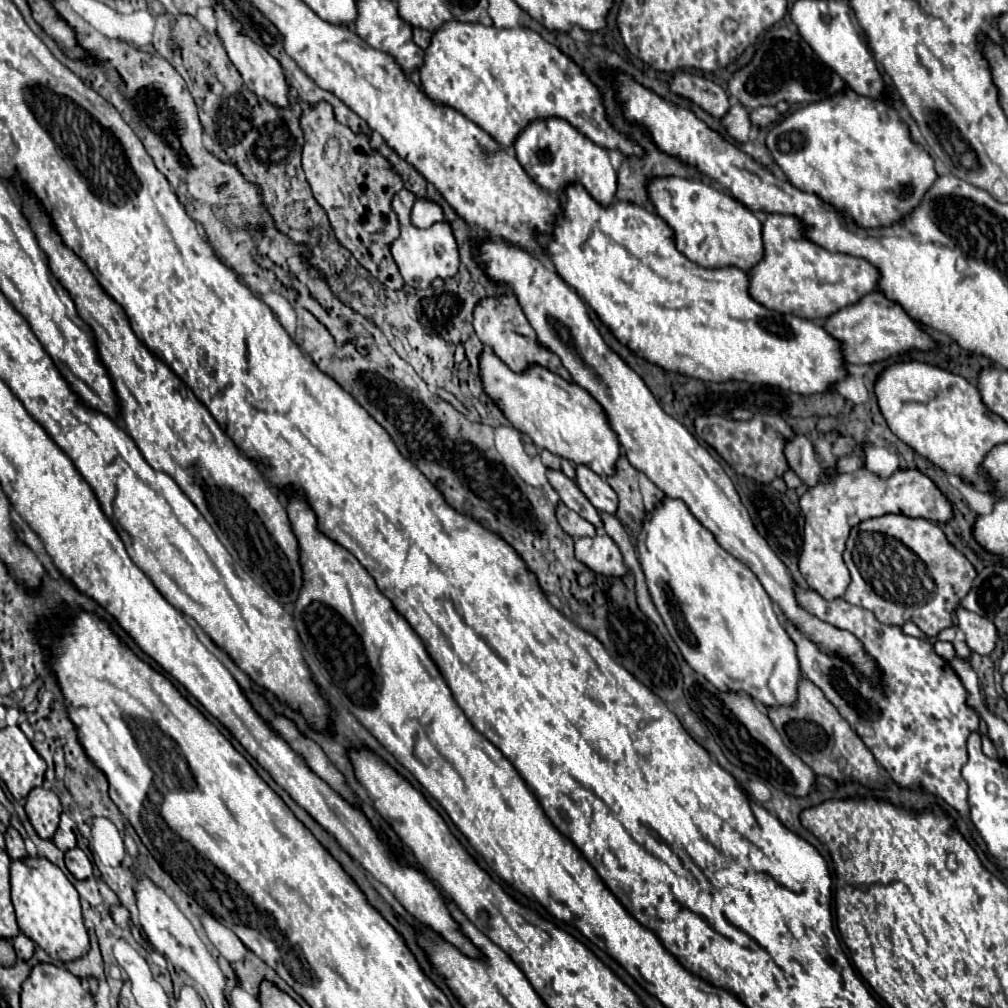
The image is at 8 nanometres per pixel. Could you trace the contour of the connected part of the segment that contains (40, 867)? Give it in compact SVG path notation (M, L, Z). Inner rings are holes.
M26 857L12 861L12 903L16 909L20 931L40 945L56 961L74 961L88 953L90 941L84 927L80 897L68 877L44 857Z

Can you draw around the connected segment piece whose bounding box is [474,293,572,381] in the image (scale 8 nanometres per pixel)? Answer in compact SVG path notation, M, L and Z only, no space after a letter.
M506 293L506 295L500 295L500 297L484 297L484 299L480 299L478 305L474 307L474 329L478 333L478 339L486 347L490 347L512 371L520 373L528 365L538 363L538 365L550 369L552 373L564 377L566 381L572 381L570 373L564 369L560 357L538 343L536 333L532 331L530 323L526 321L526 317L522 313L522 307L520 307L518 299L512 293Z

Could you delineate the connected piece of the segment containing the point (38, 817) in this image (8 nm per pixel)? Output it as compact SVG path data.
M36 787L26 797L26 813L36 833L42 839L52 839L60 821L62 805L60 805L58 795L52 789Z

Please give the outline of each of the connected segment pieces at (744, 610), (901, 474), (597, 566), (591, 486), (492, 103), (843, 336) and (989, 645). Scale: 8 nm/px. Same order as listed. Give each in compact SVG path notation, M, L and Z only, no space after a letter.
M664 495L664 499L650 511L650 519L644 521L636 539L636 551L646 575L650 597L686 663L696 673L706 677L716 689L744 691L766 707L792 705L796 701L798 681L802 677L796 645L780 625L772 599L764 591L758 577L744 563L722 549L712 531L692 517L684 501Z
M864 465L852 473L826 471L818 485L808 489L800 497L800 509L804 513L804 545L800 555L800 573L826 601L834 601L844 595L850 585L850 573L842 561L848 533L860 521L882 517L886 513L900 513L912 519L928 519L932 523L948 523L954 517L950 501L936 487L936 483L918 469L898 469L890 477L882 479L868 471Z
M600 533L596 537L578 537L574 547L576 559L588 565L588 569L594 573L608 577L622 577L628 573L618 545L606 533Z
M586 465L576 467L576 483L580 491L588 497L588 501L598 509L606 513L616 513L618 509L618 495L616 491L608 485L608 481L600 475L596 475L592 469Z
M450 21L432 35L430 47L426 49L426 55L424 55L424 63L420 67L420 79L422 79L422 91L426 93L426 97L430 97L436 105L448 105L456 109L466 119L474 121L478 127L490 133L502 147L512 147L516 137L524 131L524 127L530 121L558 117L568 121L584 137L588 137L592 143L600 145L602 149L608 149L608 151L616 149L626 157L644 155L644 149L636 141L632 141L630 135L624 135L612 127L604 111L602 93L586 77L586 73L558 47L550 45L536 31L530 31L526 27L496 29L494 25L486 27L480 23Z
M872 291L860 303L848 305L830 315L824 323L824 329L842 343L844 359L848 365L884 361L908 351L936 349L936 341L924 329L920 329L918 323L896 301L890 301L882 291Z
M958 609L956 617L960 631L966 635L966 645L978 655L990 655L998 639L996 625L990 619L980 617L968 609Z

